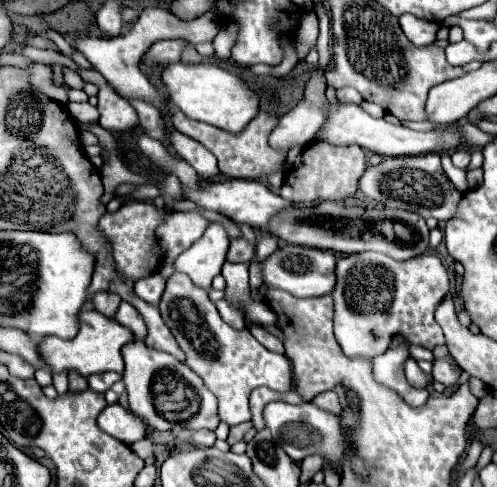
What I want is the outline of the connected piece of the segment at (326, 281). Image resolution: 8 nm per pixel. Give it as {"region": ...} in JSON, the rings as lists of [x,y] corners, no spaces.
{"region":[[[286,244],[278,248],[274,254],[270,254],[262,262],[262,278],[266,286],[286,290],[298,298],[310,298],[310,296],[324,296],[334,290],[336,284],[336,256],[328,250],[316,250],[308,246],[296,246]]]}

